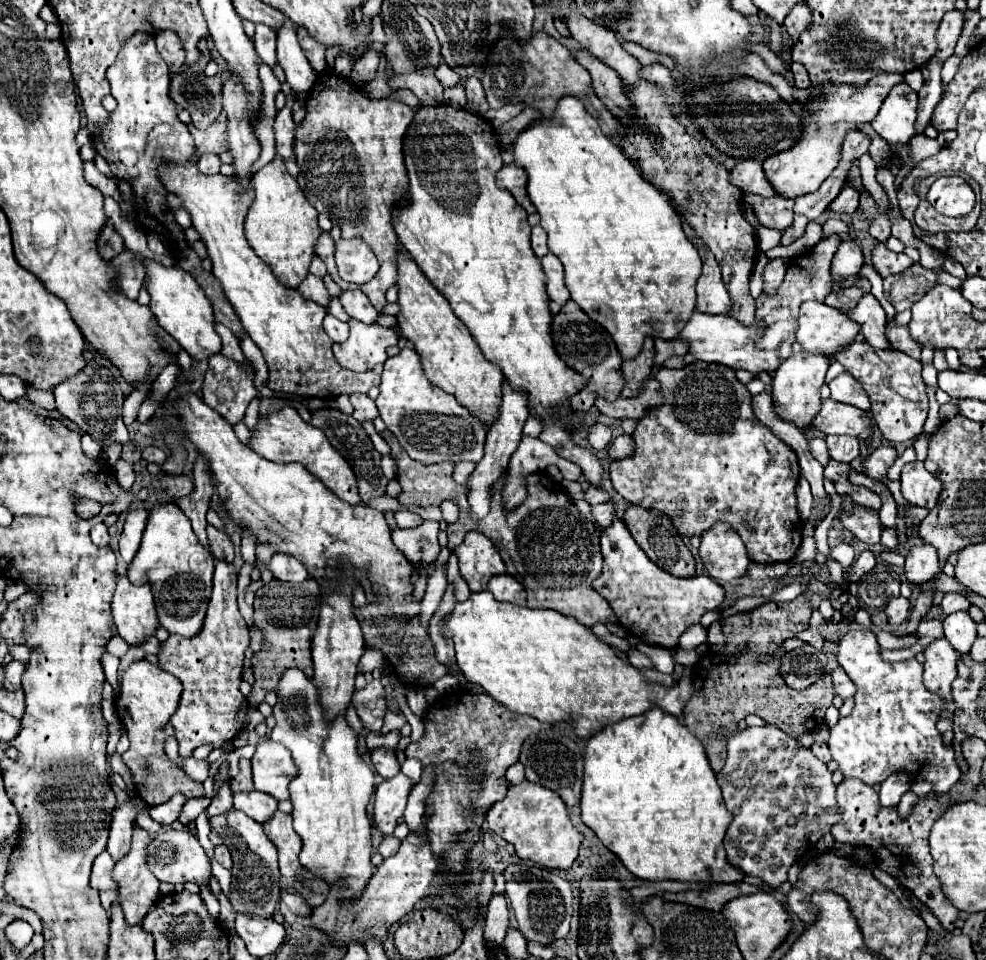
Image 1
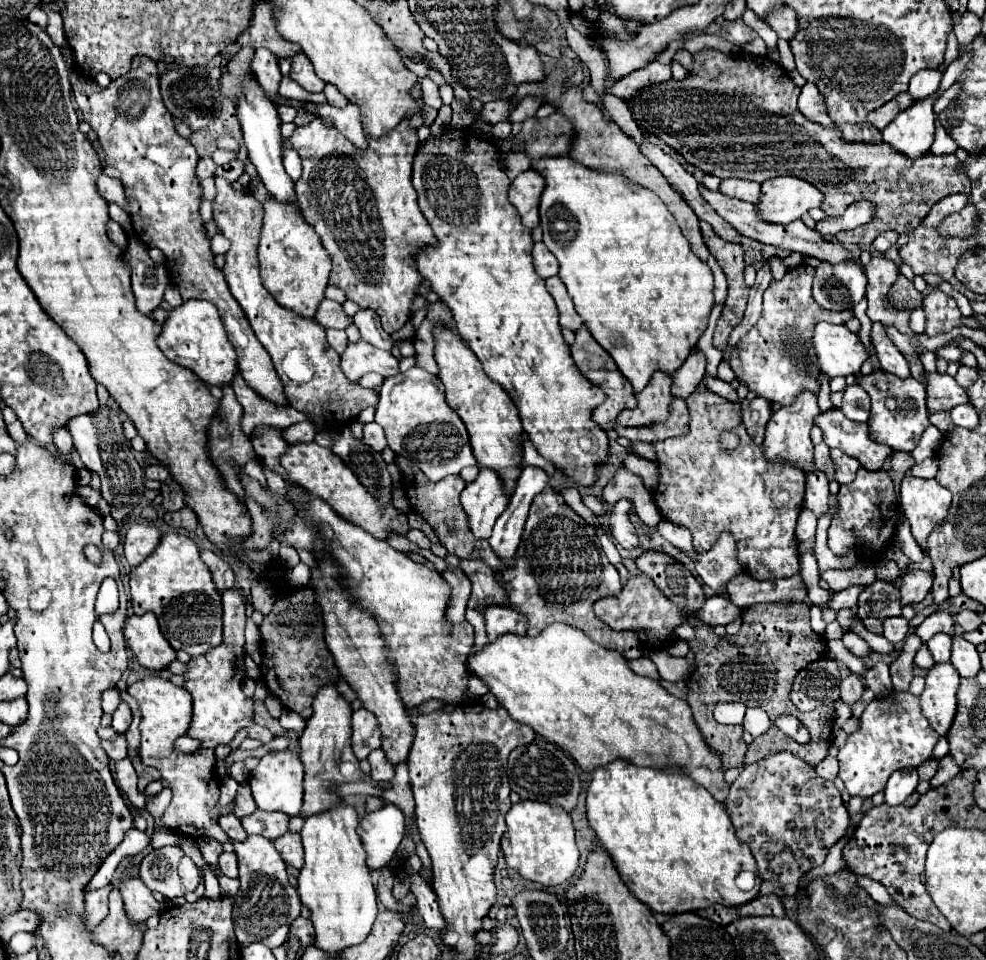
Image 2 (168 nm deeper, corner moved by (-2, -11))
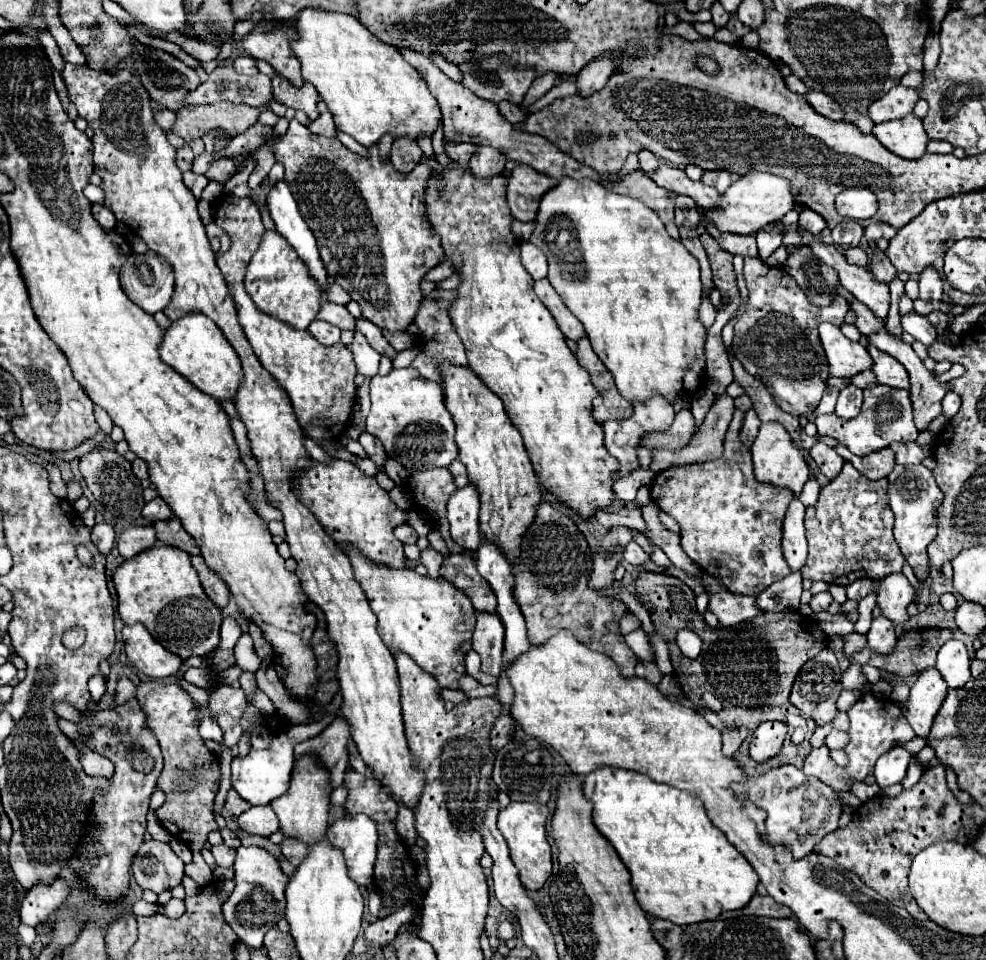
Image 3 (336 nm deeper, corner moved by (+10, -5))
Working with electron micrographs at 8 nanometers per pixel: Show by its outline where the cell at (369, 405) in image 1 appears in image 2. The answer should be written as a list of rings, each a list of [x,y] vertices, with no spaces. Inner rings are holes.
[[[375,421],[363,425],[363,441],[365,441],[367,445],[371,445],[375,451],[383,451],[383,449],[387,447],[387,439],[385,439],[383,427],[377,425]]]

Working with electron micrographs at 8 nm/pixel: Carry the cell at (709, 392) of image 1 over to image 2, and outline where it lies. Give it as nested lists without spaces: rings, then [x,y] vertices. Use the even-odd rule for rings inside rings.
[[[699,385],[687,399],[689,409],[689,429],[685,435],[665,439],[653,443],[657,453],[659,467],[659,485],[653,491],[655,505],[659,507],[663,519],[687,527],[693,535],[693,545],[697,553],[707,551],[721,531],[731,531],[739,543],[739,561],[755,579],[777,579],[777,577],[793,577],[799,573],[799,545],[795,537],[795,523],[799,511],[803,507],[805,495],[805,473],[797,469],[793,463],[769,461],[765,457],[763,445],[757,445],[745,431],[741,421],[741,409],[737,403],[715,395],[707,387]],[[723,431],[733,431],[739,435],[739,445],[735,449],[723,449],[719,443],[719,435]]]

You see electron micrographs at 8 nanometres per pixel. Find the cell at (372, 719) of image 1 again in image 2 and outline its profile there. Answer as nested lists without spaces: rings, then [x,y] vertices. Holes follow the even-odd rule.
[[[365,707],[357,709],[353,713],[353,737],[351,737],[357,759],[365,759],[373,749],[381,747],[381,737],[383,735],[377,717]]]

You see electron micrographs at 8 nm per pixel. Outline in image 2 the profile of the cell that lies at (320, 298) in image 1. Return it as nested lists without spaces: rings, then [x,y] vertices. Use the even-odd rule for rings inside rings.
[[[323,299],[319,303],[317,313],[315,313],[315,319],[323,327],[335,327],[335,329],[345,329],[351,323],[351,317],[347,317],[343,313],[341,305],[335,303],[335,301],[329,301],[329,299]]]

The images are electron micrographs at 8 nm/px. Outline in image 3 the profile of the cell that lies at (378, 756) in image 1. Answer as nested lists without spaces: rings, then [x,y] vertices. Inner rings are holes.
[[[349,741],[349,765],[357,771],[357,773],[361,773],[361,775],[365,775],[365,777],[371,777],[371,769],[367,767],[367,765],[363,765],[363,761],[361,761],[361,755],[357,753],[357,747],[353,745],[353,741]]]

